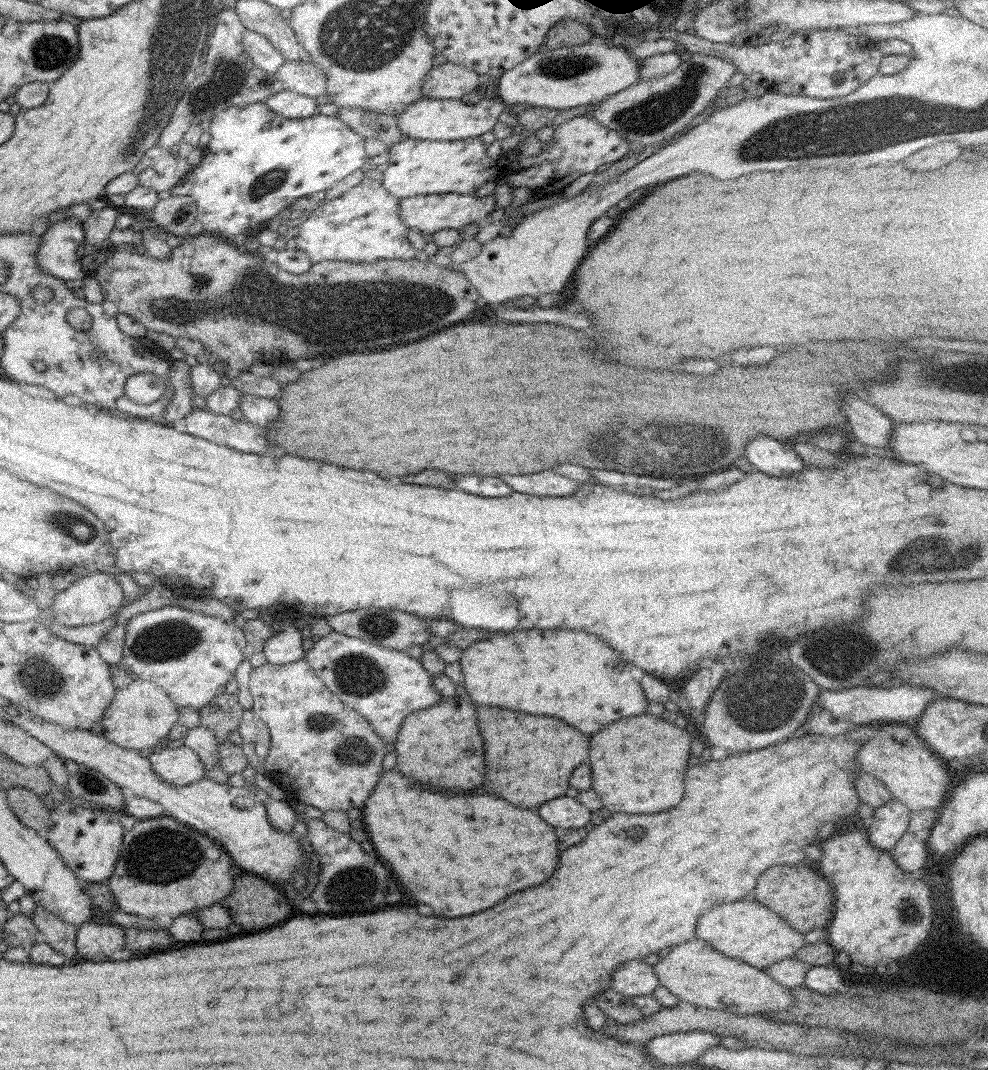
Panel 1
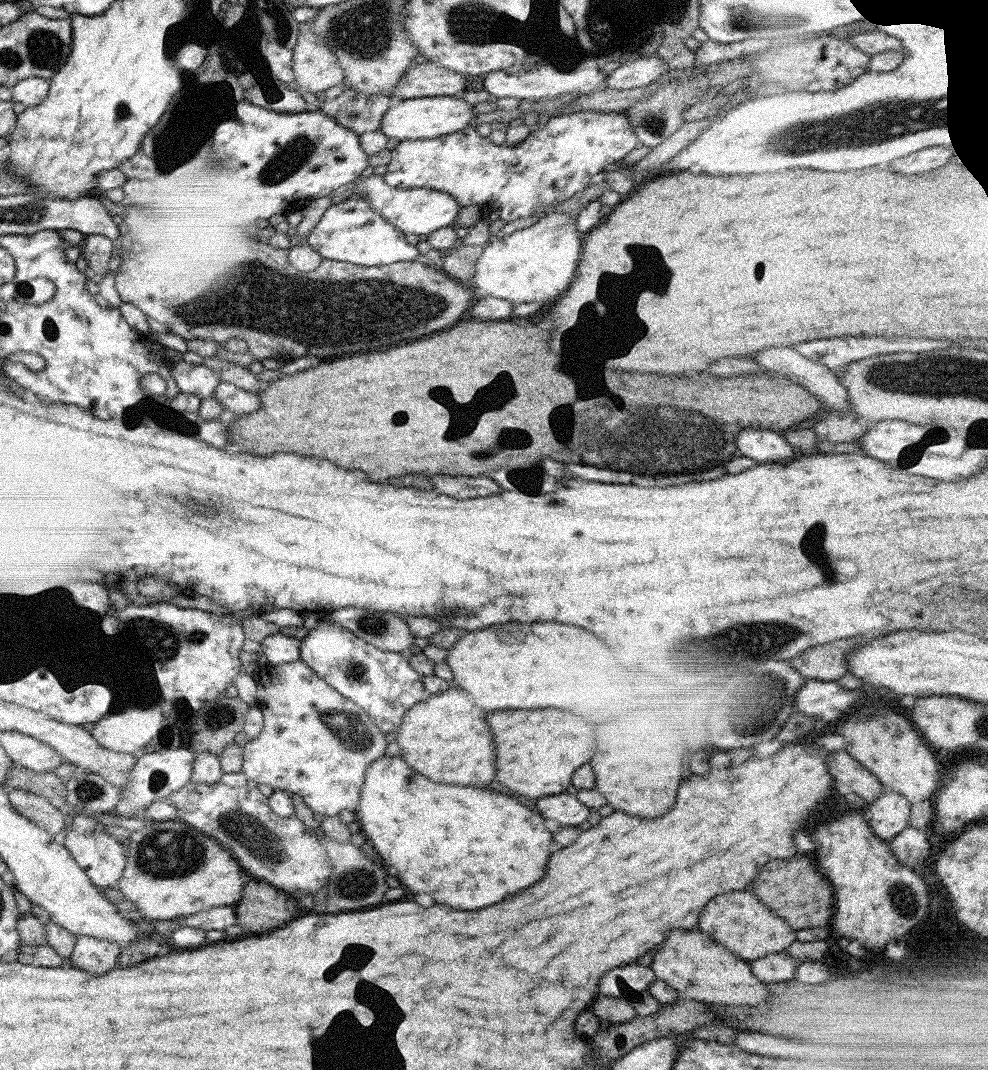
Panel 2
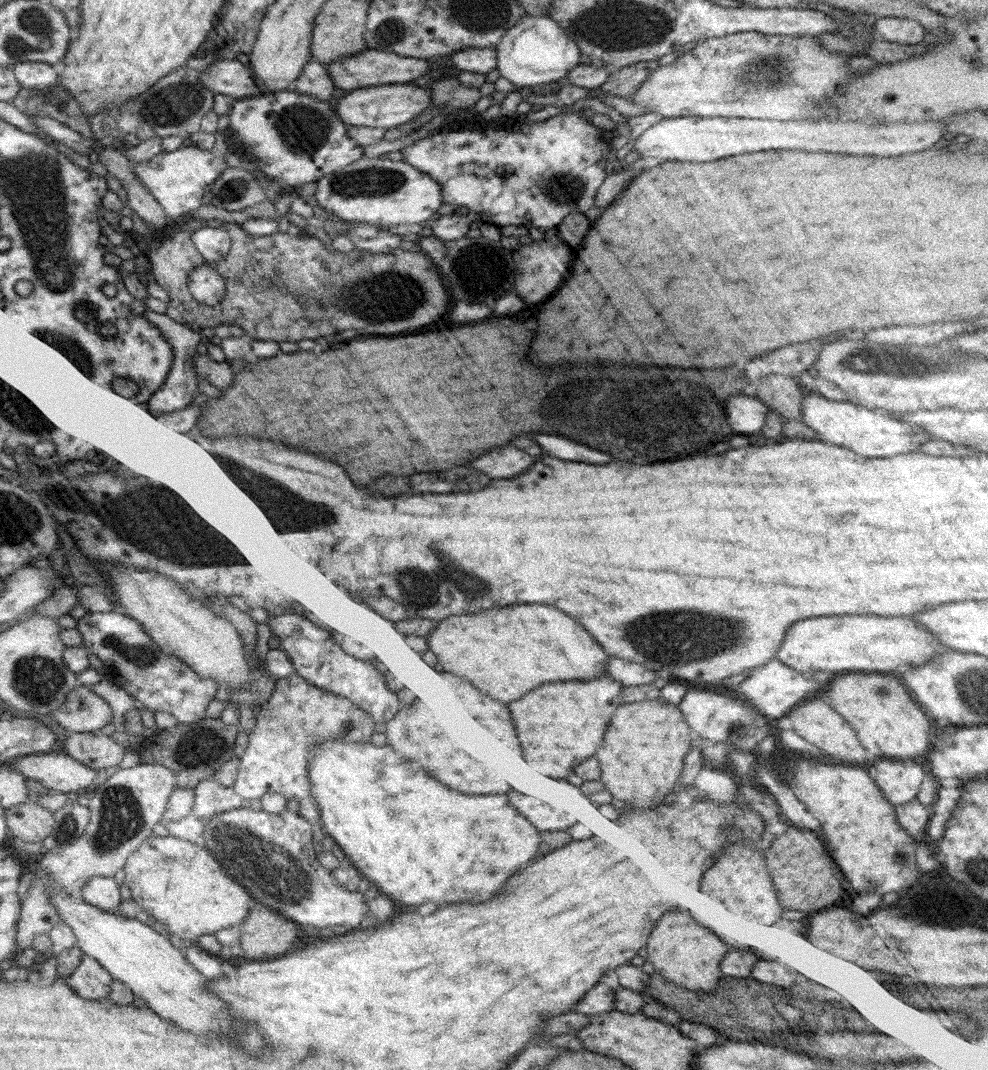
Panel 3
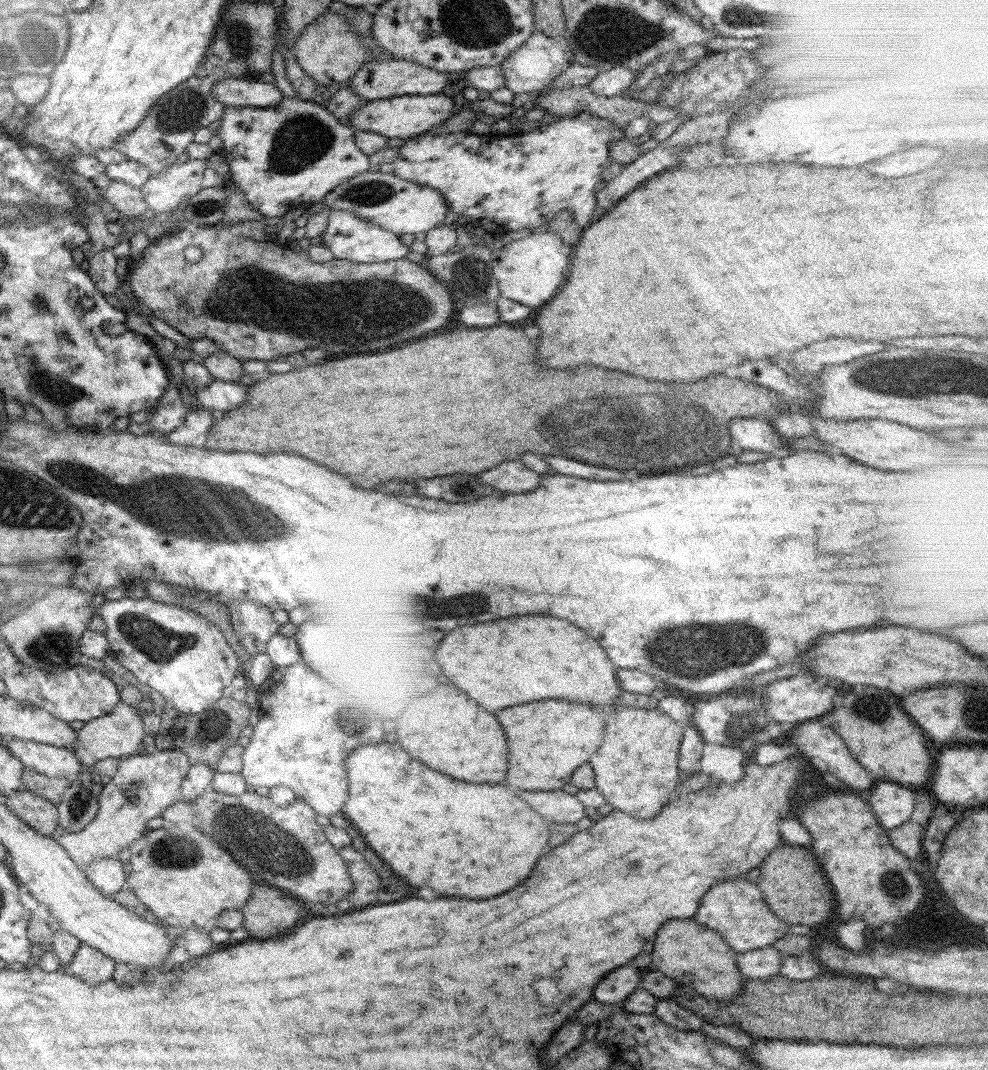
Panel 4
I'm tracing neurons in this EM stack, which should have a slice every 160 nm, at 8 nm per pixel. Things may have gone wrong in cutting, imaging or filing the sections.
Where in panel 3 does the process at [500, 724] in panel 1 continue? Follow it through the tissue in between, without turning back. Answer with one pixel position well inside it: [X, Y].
[559, 725]

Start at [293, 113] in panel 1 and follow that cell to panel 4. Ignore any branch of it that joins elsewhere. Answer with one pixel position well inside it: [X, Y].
[246, 93]

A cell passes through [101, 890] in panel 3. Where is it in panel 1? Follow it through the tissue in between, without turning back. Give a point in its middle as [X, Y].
[91, 843]

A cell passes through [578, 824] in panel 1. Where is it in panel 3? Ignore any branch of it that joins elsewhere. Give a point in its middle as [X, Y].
[548, 812]

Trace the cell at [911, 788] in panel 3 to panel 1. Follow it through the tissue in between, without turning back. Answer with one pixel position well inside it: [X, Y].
[890, 822]

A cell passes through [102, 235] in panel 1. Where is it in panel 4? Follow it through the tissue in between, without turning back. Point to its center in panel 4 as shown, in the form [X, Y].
[103, 268]

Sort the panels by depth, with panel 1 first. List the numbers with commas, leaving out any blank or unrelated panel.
1, 2, 4, 3

